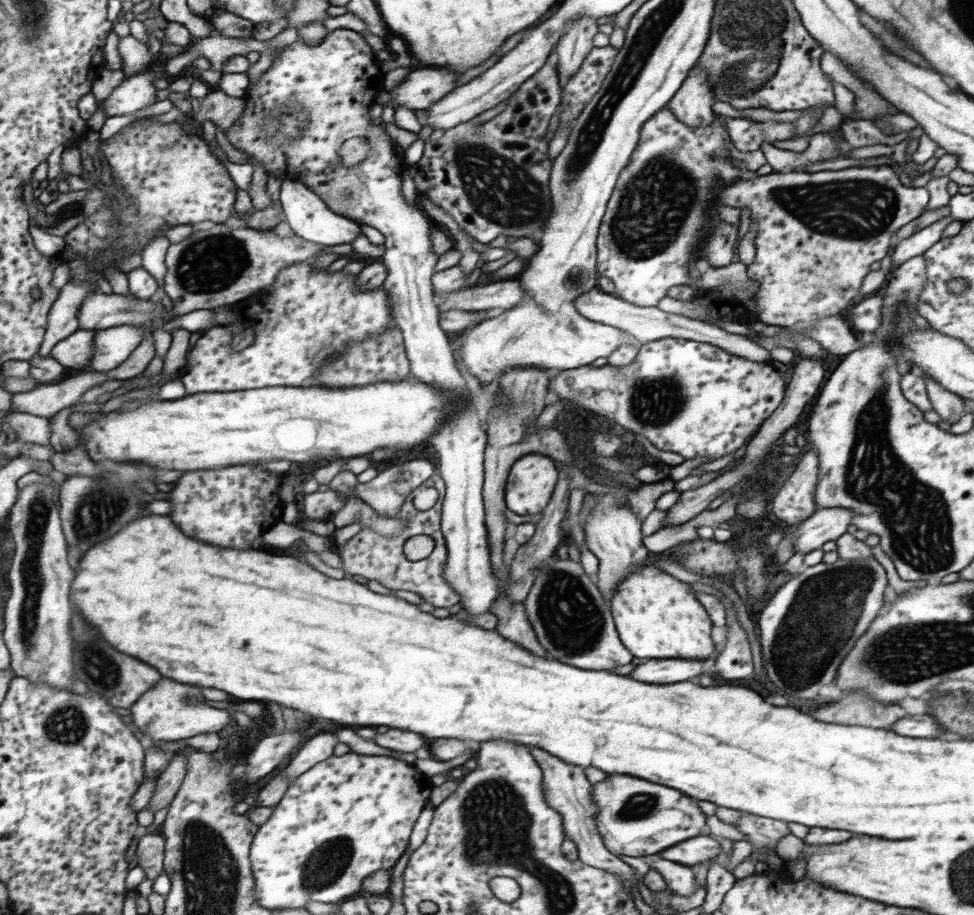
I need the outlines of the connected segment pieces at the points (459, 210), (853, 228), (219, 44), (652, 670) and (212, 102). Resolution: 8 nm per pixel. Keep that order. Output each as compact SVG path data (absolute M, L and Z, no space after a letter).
M550 57L539 72L529 77L516 93L507 98L506 108L491 121L481 125L468 121L453 129L433 130L423 142L421 159L412 169L412 180L418 196L423 195L441 207L449 218L479 243L489 243L497 236L539 241L551 210L548 180L552 160L549 160L547 154L545 135L551 115L561 104L561 98L556 66Z
M887 165L869 168L843 168L843 170L825 170L813 173L801 171L757 175L751 180L737 179L735 182L730 182L729 185L725 186L725 189L721 189L720 196L718 200L723 205L739 208L739 210L743 207L749 208L749 232L750 230L756 230L755 254L751 264L746 267L746 275L751 280L756 280L759 283L758 289L755 292L755 303L759 321L773 326L789 326L789 328L807 328L807 326L811 326L813 322L837 314L841 308L845 308L845 306L849 304L849 300L857 294L863 276L869 272L869 266L871 266L873 262L881 260L881 258L887 254L891 234L893 234L897 228L901 229L903 224L907 225L909 221L919 217L921 210L925 208L928 202L928 192L923 185L916 185L914 187L902 185L899 182L898 175L895 175L891 167Z
M210 33L203 39L196 40L193 46L176 57L167 58L165 62L164 75L169 80L174 79L184 66L191 65L199 56L205 57L211 70L223 73L223 63L229 58L237 55L249 54L249 52L263 53L267 50L267 41L255 40L253 38L231 38L222 34Z
M691 658L646 660L647 662L631 670L629 678L637 678L637 682L649 682L649 684L673 684L685 680L698 680L703 672L703 660L691 660Z
M213 89L201 101L201 106L196 116L190 122L191 127L201 128L201 122L211 121L226 133L241 118L247 105L246 98L235 98L223 91Z

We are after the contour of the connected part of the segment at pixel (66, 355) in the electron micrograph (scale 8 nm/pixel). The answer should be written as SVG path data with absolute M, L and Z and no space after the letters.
M79 329L69 338L58 342L52 350L52 356L74 372L89 369L95 354L97 332L97 329Z

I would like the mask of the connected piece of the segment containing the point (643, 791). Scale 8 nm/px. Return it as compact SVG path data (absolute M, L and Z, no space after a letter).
M606 774L603 780L592 785L592 790L598 807L596 826L604 846L613 855L637 858L663 853L670 846L697 837L706 830L706 816L699 806L673 788L627 774Z

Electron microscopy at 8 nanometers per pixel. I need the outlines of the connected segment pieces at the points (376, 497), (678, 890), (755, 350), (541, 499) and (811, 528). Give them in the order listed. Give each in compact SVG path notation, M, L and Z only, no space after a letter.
M413 459L391 465L374 480L357 483L357 496L379 516L390 518L397 513L405 497L433 474L433 464L427 459Z
M660 859L648 864L649 868L654 868L661 874L668 889L677 896L691 896L697 890L693 879L694 868Z
M599 288L597 290L591 289L587 293L581 293L581 296L577 297L575 302L576 310L580 312L583 318L627 331L641 344L663 338L682 338L695 342L712 343L713 346L721 347L724 351L728 351L729 354L740 355L741 358L751 359L755 362L765 362L768 365L772 362L769 351L759 347L757 343L753 343L745 335L732 334L715 325L691 319L691 317L666 313L659 310L656 306L629 304L613 294L601 291Z
M525 454L513 464L504 486L504 503L515 514L539 514L555 492L557 470L547 455Z
M823 508L801 521L791 534L795 552L805 555L820 549L825 542L839 538L852 523L853 512L849 508Z

